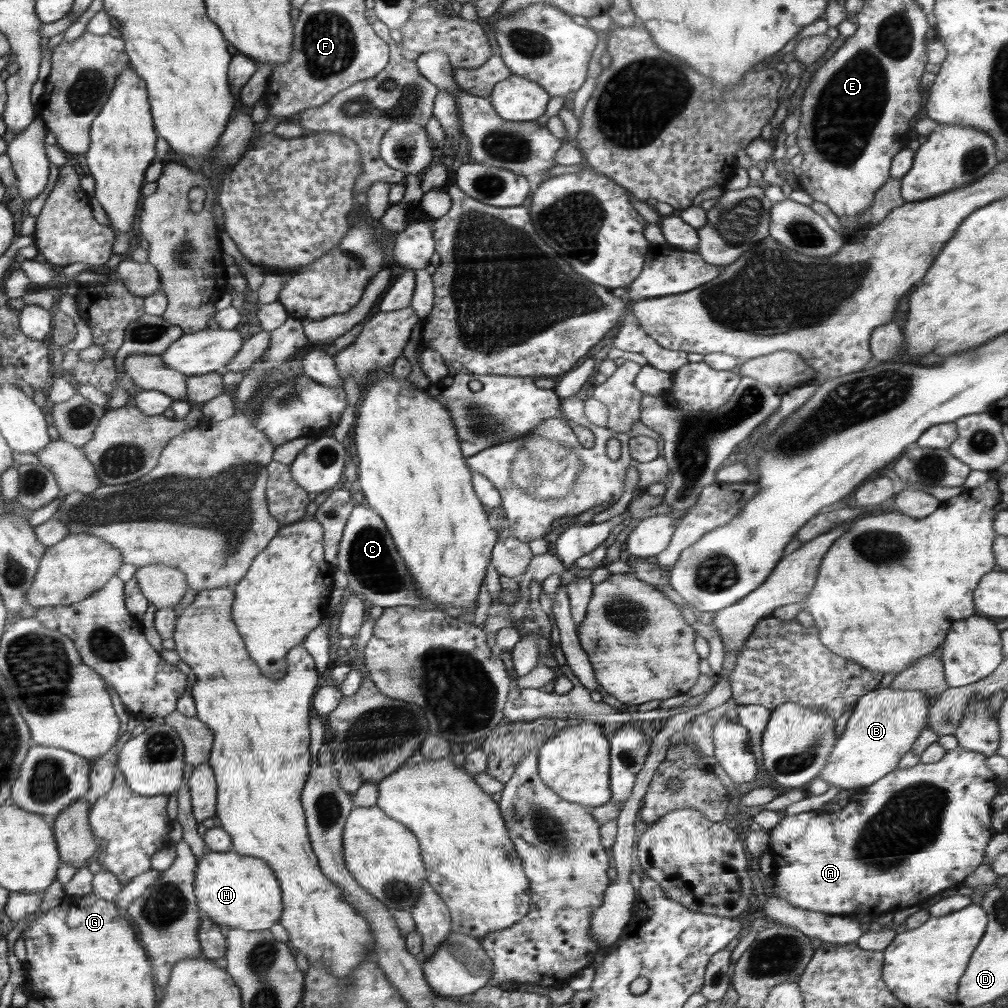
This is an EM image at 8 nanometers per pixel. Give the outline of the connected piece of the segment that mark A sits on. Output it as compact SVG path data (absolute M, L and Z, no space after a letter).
M976 695L971 703L966 707L965 716L960 721L959 728L956 729L955 737L959 742L954 750L946 753L938 762L930 764L915 764L910 768L896 768L887 775L881 776L880 780L862 788L851 797L845 807L839 810L834 809L829 812L812 811L788 815L778 822L776 827L770 831L768 852L774 860L774 870L767 881L773 886L773 892L792 906L808 909L809 911L823 912L829 915L854 916L860 912L869 913L870 916L880 915L887 911L898 912L903 908L923 904L937 893L950 888L962 886L964 879L972 874L983 861L985 848L989 840L996 832L993 830L990 818L992 818L993 808L990 805L992 798L1000 793L1000 780L991 769L986 767L985 758L995 754L999 741L999 724L994 719L992 711L986 709L984 701L988 698Z

